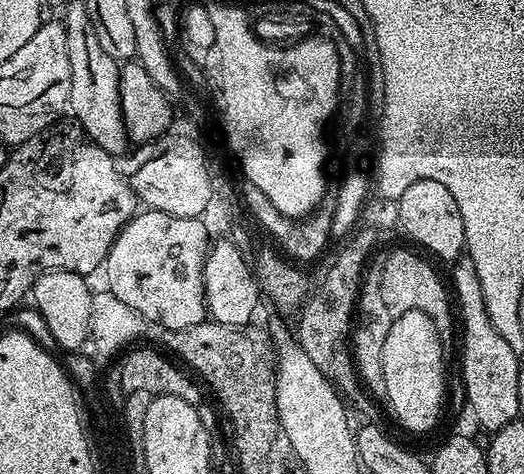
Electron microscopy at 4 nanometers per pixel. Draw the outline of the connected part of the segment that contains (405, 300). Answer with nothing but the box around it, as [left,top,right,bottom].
[362,249,455,340]

